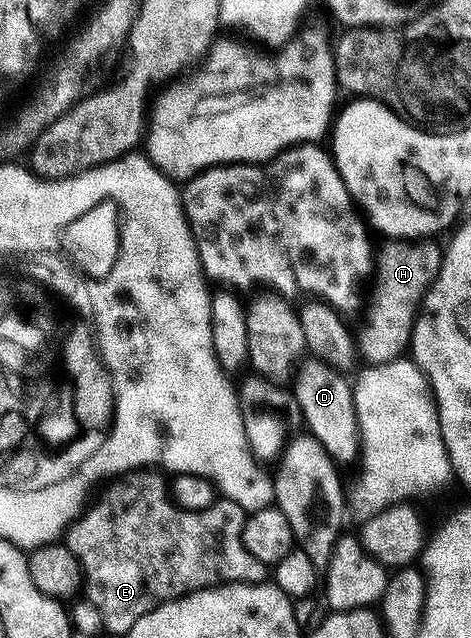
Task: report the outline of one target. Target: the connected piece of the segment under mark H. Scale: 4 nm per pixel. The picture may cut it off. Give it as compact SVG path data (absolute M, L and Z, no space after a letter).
M387 240L377 250L377 278L379 284L371 300L367 327L358 337L357 345L362 361L367 364L393 362L411 344L415 327L427 290L433 284L443 263L443 250L435 240Z

